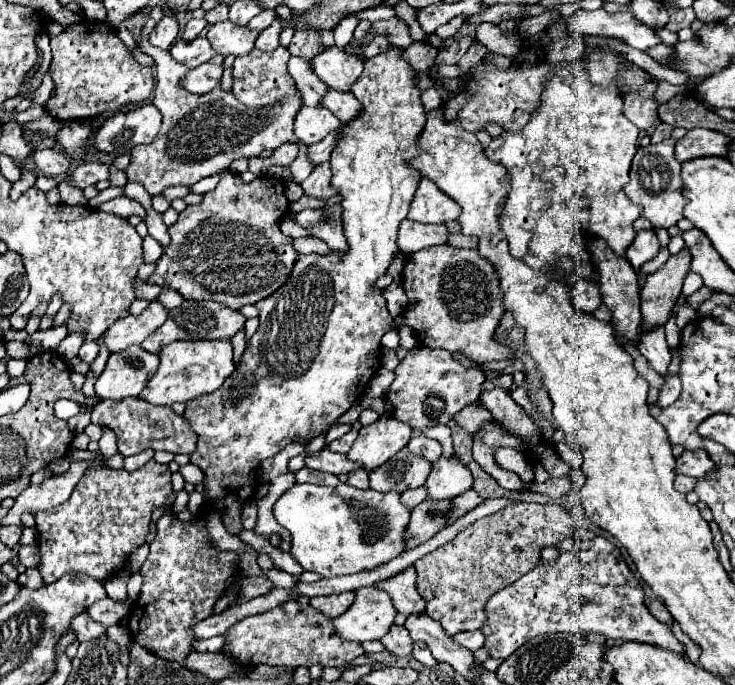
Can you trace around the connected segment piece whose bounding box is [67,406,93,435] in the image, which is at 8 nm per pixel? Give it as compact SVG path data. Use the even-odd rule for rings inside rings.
M83 406L77 416L67 420L68 428L74 435L79 435L84 432L85 427L91 423L92 406Z

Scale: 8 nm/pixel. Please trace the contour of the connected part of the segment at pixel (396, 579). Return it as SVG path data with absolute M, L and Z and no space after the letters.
M409 566L407 570L403 570L401 574L395 574L393 578L387 578L383 582L377 582L377 586L381 590L385 590L391 598L395 608L403 614L423 614L425 612L425 600L419 596L417 588L415 588L415 568Z

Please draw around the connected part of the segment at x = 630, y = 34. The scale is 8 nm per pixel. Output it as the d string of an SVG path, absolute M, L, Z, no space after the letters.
M579 8L571 18L560 16L557 21L563 22L570 34L619 38L637 50L649 50L661 44L661 38L655 34L655 30L645 26L631 12L609 14L603 8L595 12Z

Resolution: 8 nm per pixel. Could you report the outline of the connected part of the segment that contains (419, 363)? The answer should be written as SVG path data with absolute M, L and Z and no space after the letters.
M425 346L413 348L399 362L399 366L393 372L395 372L395 380L393 380L393 384L391 384L389 392L387 392L387 398L391 400L393 408L397 410L395 416L399 420L405 420L413 430L423 430L423 428L429 428L429 426L435 426L435 424L447 424L453 418L455 412L459 412L467 404L475 404L479 400L481 384L485 382L485 374L483 374L481 368L461 364L447 350L429 350Z

